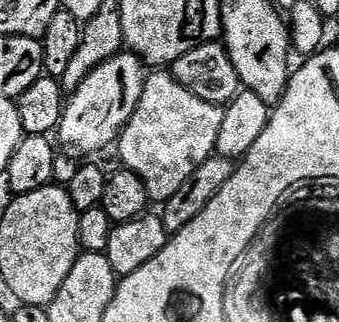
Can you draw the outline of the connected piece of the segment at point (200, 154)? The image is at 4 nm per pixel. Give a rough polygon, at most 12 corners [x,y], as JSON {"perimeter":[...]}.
{"perimeter":[[147,76],[118,138],[151,202],[215,156],[223,114]]}

